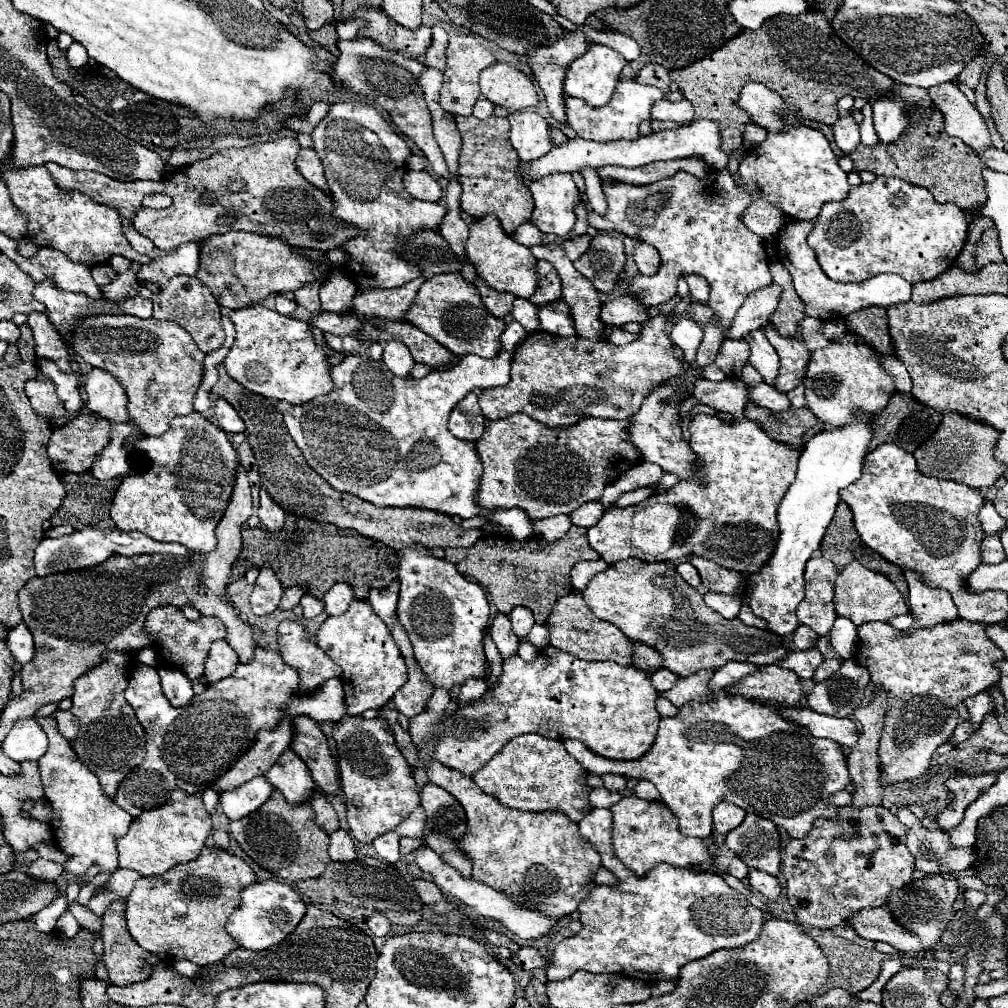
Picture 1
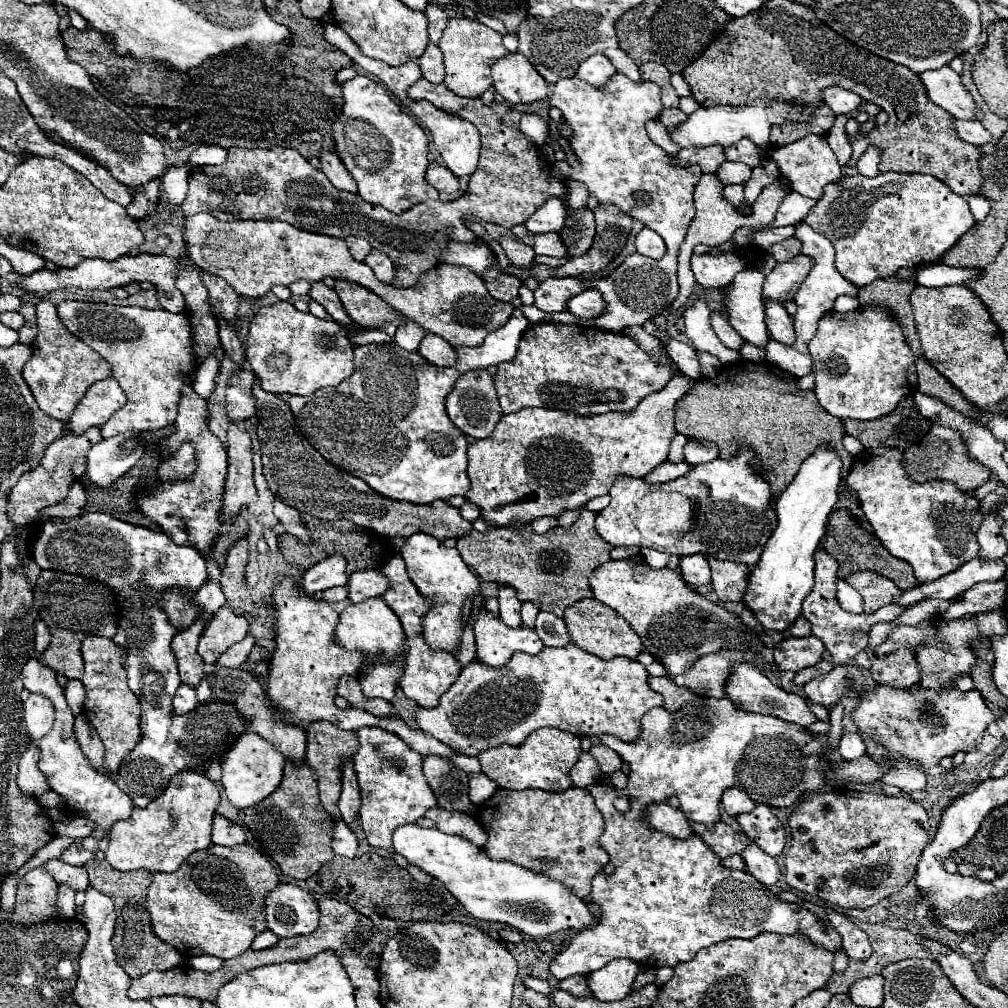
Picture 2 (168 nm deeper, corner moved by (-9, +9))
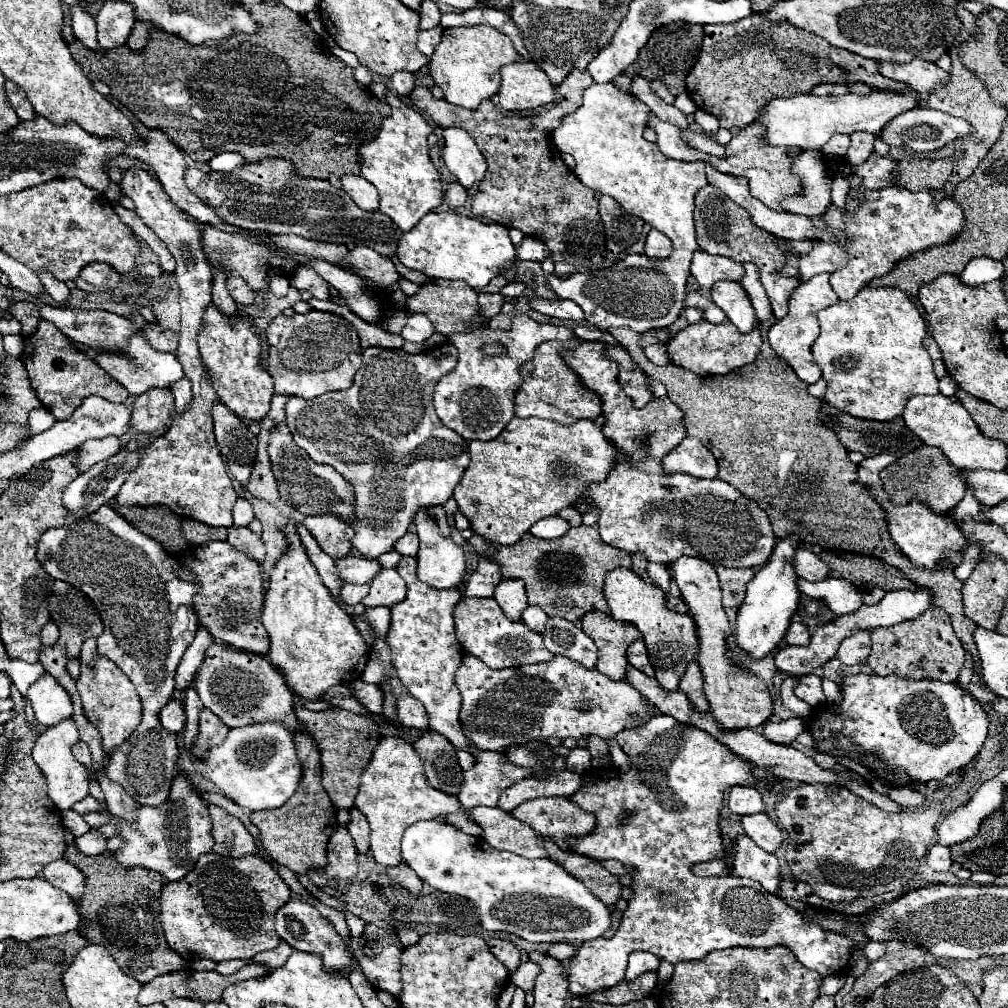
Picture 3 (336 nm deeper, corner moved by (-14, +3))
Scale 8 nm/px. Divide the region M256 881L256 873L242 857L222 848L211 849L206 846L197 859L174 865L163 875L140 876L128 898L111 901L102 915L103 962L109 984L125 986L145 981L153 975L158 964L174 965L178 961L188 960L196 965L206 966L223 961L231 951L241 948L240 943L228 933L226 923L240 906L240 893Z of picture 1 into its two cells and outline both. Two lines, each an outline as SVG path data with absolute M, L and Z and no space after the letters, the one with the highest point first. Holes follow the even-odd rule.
M205 846L197 859L174 865L163 875L140 876L135 881L126 903L125 916L128 931L142 949L155 953L169 965L183 960L192 961L201 966L219 963L231 951L241 948L240 943L228 933L226 923L240 906L240 893L256 881L256 873L242 857L228 853L222 848L211 849Z
M118 898L117 901L111 901L106 912L102 915L102 941L104 942L103 962L107 969L109 984L125 986L145 981L153 975L153 970L158 964L163 964L163 959L155 953L149 953L142 949L132 938L128 931L126 922L126 903L127 899Z

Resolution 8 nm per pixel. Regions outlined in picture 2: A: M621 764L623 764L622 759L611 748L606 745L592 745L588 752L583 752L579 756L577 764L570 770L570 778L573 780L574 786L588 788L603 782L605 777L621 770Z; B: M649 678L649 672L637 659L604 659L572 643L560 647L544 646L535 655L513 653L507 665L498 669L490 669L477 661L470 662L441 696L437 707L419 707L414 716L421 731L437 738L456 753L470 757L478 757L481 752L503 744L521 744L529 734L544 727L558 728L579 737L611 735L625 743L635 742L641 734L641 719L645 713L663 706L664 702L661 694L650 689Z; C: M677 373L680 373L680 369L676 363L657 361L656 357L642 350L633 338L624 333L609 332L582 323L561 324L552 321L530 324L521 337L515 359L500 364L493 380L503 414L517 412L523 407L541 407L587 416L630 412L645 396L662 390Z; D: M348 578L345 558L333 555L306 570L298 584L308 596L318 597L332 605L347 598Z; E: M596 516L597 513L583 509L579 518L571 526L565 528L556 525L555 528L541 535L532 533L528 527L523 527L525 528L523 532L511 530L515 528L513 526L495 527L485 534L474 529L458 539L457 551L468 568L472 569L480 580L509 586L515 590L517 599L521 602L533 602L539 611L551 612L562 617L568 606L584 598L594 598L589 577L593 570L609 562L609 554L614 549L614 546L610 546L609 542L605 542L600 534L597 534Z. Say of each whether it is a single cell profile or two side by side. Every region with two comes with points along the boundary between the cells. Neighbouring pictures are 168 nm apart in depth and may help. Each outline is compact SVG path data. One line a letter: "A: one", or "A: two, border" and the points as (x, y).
A: two, border (588, 751), (597, 764), (605, 776)
B: one
C: one
D: two, border (345, 586), (329, 587), (317, 596)
E: one

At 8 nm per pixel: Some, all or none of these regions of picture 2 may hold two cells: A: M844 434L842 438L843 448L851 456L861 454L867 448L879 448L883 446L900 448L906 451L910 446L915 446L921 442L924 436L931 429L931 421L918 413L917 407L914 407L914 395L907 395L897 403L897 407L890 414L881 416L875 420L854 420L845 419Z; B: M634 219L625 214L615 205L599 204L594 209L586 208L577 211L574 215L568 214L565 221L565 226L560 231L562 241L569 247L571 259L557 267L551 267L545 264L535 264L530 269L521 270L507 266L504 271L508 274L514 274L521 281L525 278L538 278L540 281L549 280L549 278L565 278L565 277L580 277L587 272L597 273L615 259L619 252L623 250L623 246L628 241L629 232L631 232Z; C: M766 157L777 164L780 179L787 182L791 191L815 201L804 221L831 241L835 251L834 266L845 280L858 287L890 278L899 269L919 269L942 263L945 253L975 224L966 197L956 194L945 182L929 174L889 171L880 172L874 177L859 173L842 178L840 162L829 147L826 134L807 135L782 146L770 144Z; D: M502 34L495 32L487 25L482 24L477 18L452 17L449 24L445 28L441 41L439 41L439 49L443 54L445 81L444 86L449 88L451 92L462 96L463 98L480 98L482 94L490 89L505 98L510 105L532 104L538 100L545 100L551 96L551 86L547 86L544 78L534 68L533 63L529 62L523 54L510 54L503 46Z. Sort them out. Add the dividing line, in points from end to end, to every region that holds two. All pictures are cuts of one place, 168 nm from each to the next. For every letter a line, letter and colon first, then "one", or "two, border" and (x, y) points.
A: two, border (844, 431), (853, 436), (865, 448)
B: two, border (594, 212), (595, 232), (592, 242), (584, 253), (572, 257)
C: two, border (842, 178), (838, 181), (830, 182), (823, 189), (821, 196), (815, 201)
D: two, border (509, 54), (503, 55), (490, 68), (493, 88)

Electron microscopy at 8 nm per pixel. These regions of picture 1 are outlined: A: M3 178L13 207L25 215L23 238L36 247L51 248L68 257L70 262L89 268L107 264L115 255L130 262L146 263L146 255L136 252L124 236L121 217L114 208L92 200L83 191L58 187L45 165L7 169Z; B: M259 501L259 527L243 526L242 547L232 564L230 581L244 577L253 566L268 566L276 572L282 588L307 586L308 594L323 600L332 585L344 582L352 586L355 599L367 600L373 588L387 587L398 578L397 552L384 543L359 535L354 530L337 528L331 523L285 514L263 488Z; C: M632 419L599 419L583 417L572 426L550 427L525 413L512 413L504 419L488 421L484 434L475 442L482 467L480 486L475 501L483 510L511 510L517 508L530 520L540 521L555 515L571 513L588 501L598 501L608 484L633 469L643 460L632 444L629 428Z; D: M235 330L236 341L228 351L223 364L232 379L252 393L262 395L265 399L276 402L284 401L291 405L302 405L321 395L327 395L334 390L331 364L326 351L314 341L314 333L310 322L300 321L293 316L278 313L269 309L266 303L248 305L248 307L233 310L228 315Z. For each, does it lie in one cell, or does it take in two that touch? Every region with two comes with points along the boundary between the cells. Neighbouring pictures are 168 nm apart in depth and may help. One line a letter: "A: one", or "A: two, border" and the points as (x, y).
A: one
B: two, border (285, 514), (281, 529), (272, 532), (259, 527)
C: one
D: one

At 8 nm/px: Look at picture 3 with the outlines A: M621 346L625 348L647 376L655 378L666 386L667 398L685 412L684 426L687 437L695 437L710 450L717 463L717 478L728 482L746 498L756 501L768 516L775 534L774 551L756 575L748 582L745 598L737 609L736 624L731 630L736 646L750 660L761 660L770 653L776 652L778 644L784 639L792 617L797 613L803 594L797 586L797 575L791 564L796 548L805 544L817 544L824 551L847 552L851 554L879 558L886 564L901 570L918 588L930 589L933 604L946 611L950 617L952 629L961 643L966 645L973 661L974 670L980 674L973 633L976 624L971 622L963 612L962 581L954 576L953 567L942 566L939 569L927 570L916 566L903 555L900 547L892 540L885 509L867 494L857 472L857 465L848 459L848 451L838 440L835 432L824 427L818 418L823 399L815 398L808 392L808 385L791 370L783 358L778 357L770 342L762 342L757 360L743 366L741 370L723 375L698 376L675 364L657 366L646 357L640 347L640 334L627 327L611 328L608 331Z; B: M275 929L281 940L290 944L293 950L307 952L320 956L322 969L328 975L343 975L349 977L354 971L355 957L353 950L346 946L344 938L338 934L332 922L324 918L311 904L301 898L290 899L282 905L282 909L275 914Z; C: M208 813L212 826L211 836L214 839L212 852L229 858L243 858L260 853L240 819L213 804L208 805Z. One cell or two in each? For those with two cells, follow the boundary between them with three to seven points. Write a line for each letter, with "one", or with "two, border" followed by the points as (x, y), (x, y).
A: two, border (776, 540), (793, 533), (800, 545)
B: one
C: one

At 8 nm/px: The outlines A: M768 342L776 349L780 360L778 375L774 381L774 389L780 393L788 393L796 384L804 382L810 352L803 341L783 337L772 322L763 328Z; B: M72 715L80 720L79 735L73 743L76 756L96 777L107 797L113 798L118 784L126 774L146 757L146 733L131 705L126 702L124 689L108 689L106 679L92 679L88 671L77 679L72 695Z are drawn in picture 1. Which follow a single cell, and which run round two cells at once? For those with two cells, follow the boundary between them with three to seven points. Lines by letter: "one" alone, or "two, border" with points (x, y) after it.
A: one
B: one

